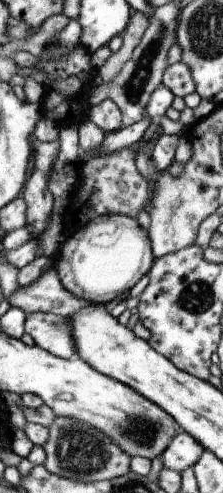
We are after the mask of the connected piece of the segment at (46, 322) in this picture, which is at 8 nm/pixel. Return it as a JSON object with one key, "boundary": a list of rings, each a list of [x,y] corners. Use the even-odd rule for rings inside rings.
{"boundary":[[[31,312],[26,316],[24,330],[41,349],[68,360],[75,357],[76,347],[68,318],[47,312]]]}

